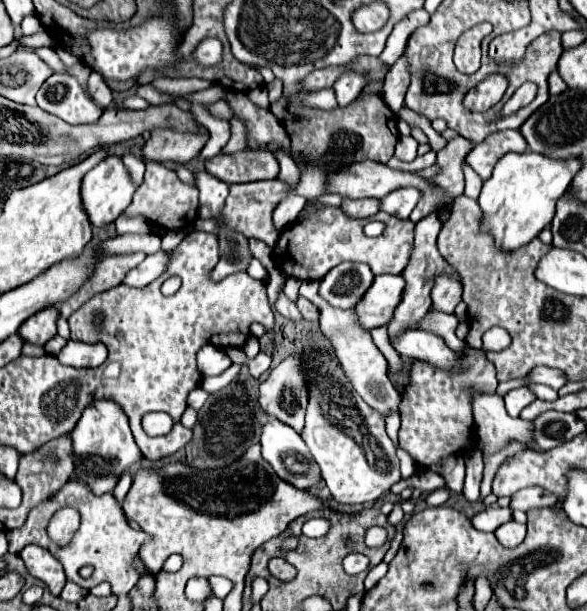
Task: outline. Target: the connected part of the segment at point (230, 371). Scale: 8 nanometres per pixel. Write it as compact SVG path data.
M233 364L233 366L229 366L223 374L219 374L219 376L213 376L213 378L203 378L203 382L201 382L201 388L205 390L205 392L209 392L209 394L213 394L213 392L219 392L219 390L223 390L237 374L239 374L239 370L241 370L241 366L237 366L237 364Z

